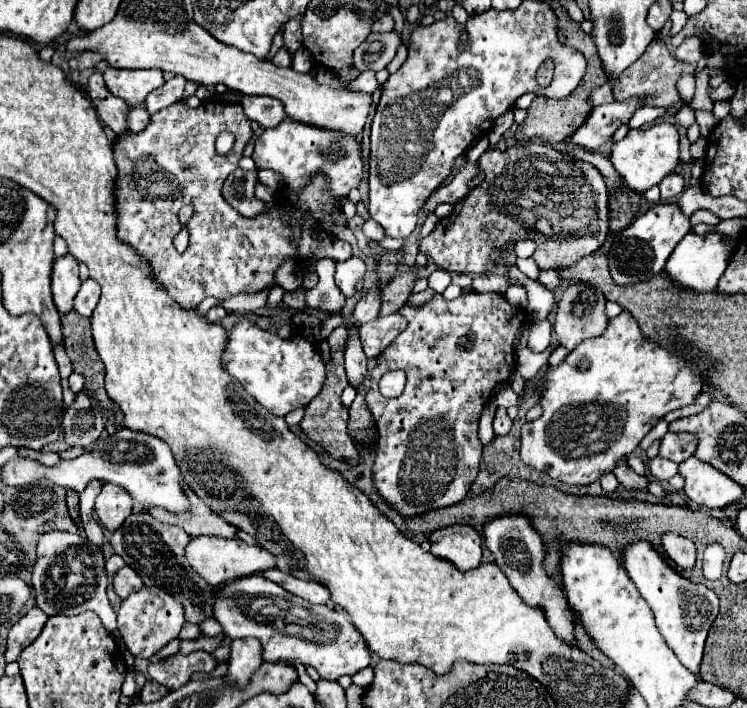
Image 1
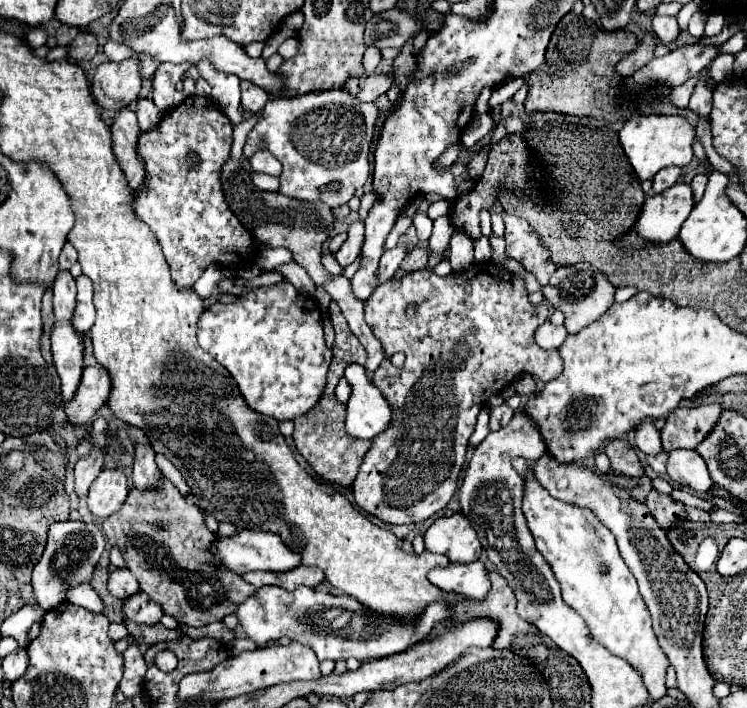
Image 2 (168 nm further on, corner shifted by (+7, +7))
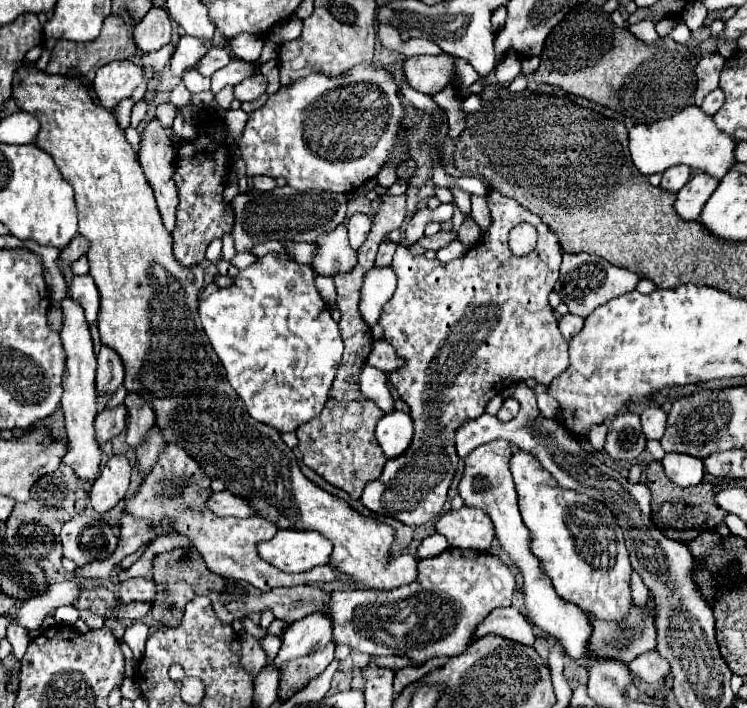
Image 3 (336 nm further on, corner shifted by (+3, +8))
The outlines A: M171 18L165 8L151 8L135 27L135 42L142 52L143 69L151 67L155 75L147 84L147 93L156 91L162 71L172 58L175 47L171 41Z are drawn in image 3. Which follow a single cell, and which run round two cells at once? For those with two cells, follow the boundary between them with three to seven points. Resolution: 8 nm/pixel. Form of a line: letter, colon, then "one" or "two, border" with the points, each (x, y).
A: two, border (169, 43), (157, 50), (142, 53)

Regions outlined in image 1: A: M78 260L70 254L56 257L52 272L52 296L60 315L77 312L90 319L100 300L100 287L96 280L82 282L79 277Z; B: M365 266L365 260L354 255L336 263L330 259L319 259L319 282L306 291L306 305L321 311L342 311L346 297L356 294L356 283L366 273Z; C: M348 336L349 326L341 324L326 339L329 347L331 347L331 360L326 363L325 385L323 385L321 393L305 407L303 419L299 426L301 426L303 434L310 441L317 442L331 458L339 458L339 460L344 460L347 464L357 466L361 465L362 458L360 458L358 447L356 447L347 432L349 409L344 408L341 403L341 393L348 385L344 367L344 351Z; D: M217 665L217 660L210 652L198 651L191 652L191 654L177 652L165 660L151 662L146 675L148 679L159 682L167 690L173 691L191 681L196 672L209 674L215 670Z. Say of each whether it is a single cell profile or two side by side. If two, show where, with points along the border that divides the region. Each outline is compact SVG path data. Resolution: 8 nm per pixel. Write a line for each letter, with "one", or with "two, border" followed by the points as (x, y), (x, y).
A: two, border (82, 282), (73, 298), (74, 310)
B: two, border (336, 263), (333, 281), (345, 297)
C: one
D: one

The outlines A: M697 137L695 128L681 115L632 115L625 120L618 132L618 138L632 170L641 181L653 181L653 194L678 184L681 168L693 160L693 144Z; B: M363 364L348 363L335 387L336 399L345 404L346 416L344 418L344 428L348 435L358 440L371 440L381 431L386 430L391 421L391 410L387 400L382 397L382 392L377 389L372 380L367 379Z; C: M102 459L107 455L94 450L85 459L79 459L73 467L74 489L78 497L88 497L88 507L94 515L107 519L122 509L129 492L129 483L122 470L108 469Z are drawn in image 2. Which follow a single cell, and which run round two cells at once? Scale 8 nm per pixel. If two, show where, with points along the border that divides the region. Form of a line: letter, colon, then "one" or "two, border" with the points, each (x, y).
A: two, border (681, 167), (676, 165), (664, 166), (652, 179)
B: two, border (343, 377), (350, 387), (350, 394), (345, 404)
C: two, border (105, 466), (89, 486), (87, 495)

